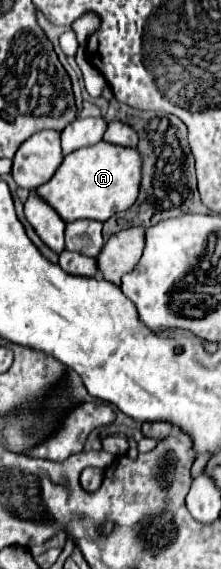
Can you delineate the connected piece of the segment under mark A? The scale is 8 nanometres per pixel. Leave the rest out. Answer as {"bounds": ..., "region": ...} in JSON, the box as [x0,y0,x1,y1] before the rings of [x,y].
{"bounds":[37,141,141,223],"region":[[[99,141],[93,147],[83,147],[65,155],[61,167],[55,175],[37,187],[37,193],[61,215],[65,223],[77,219],[107,221],[111,215],[127,211],[139,193],[141,181],[141,157],[137,149],[123,149],[121,145],[111,145]]]}

